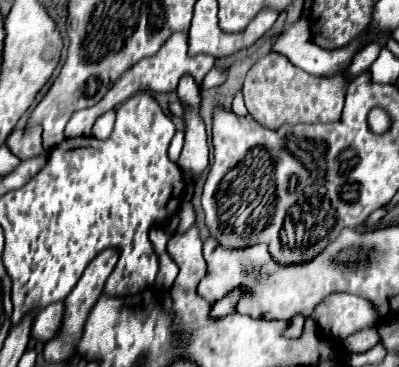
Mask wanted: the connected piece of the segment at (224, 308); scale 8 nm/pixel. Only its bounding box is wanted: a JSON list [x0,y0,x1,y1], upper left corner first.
[212,289,242,317]

